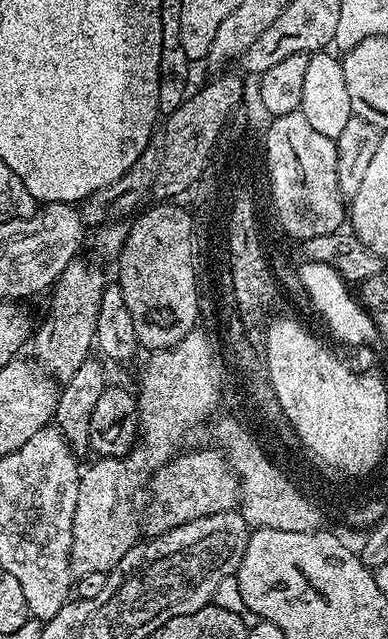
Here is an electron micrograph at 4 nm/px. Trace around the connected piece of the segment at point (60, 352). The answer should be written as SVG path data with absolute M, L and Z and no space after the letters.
M73 260L53 282L52 298L48 301L48 314L44 322L35 326L30 337L31 356L35 364L50 377L67 379L74 375L79 365L90 357L94 349L95 323L101 295L106 286L104 273L92 261Z

